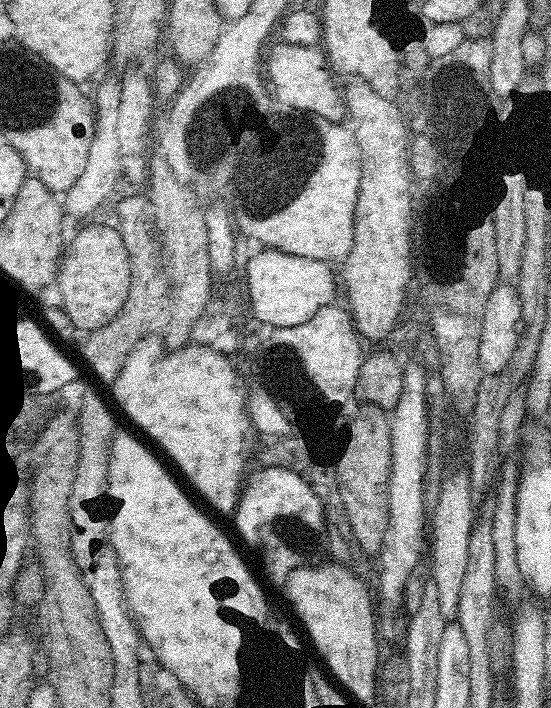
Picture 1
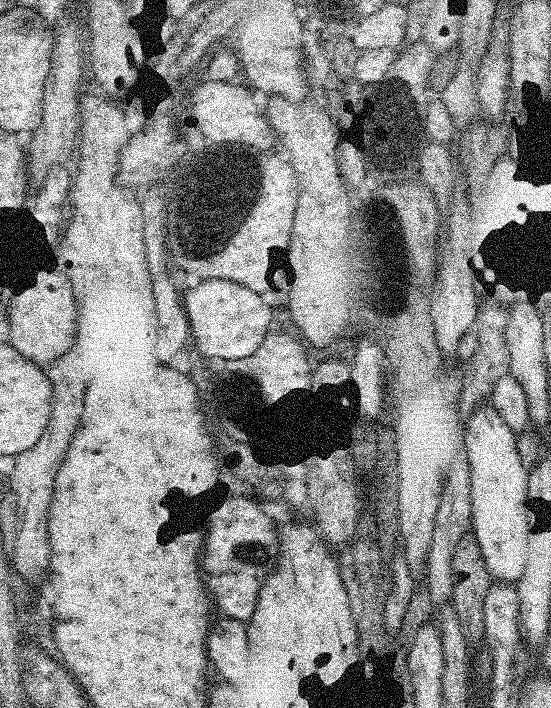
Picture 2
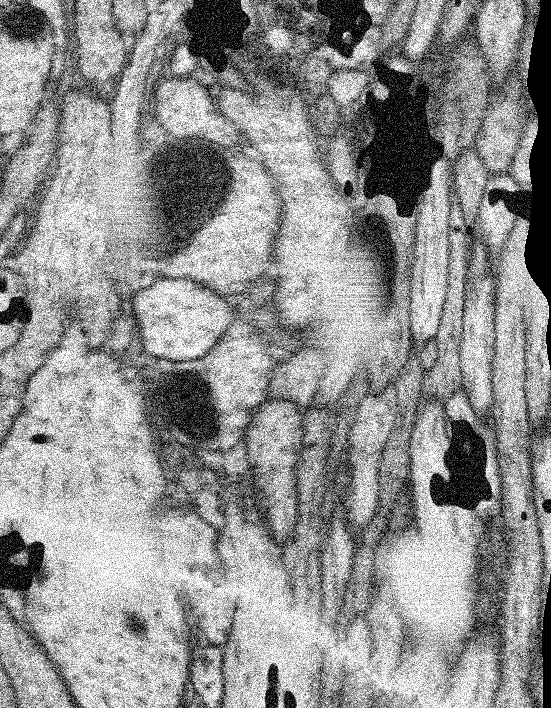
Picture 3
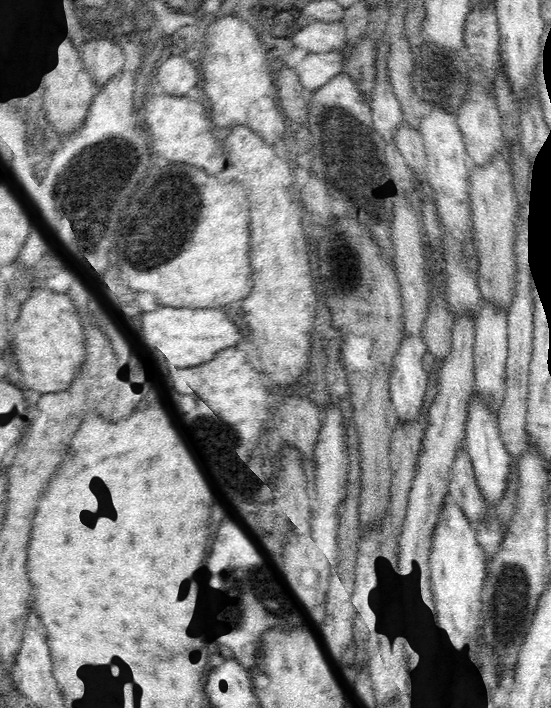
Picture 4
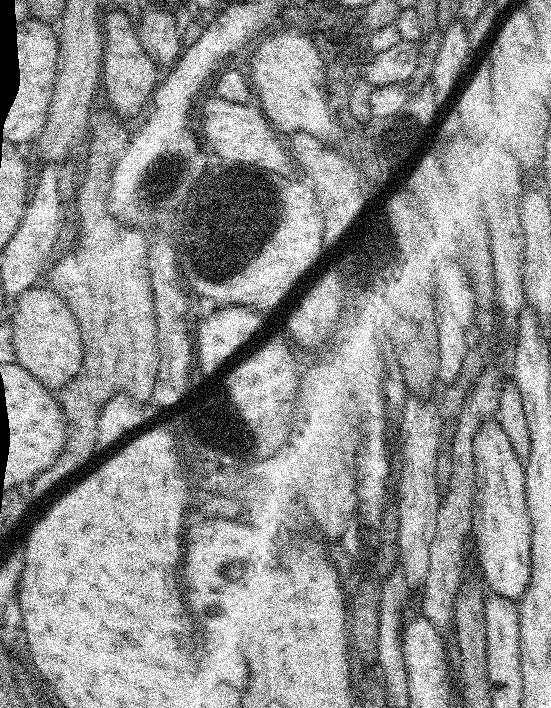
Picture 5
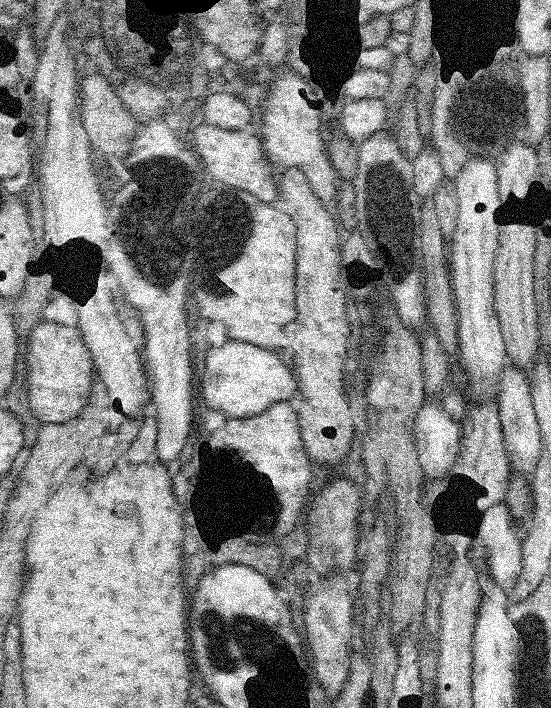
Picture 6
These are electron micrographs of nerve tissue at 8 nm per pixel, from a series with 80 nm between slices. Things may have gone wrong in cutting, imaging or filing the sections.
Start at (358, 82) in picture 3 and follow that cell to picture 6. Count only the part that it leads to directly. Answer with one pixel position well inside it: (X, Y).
(363, 117)

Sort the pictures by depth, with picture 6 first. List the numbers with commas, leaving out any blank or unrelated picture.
6, 4, 1, 5, 2, 3

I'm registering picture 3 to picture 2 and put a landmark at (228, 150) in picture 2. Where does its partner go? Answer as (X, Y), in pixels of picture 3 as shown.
(192, 150)

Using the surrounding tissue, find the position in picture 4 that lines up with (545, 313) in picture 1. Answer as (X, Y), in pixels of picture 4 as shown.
(449, 343)

